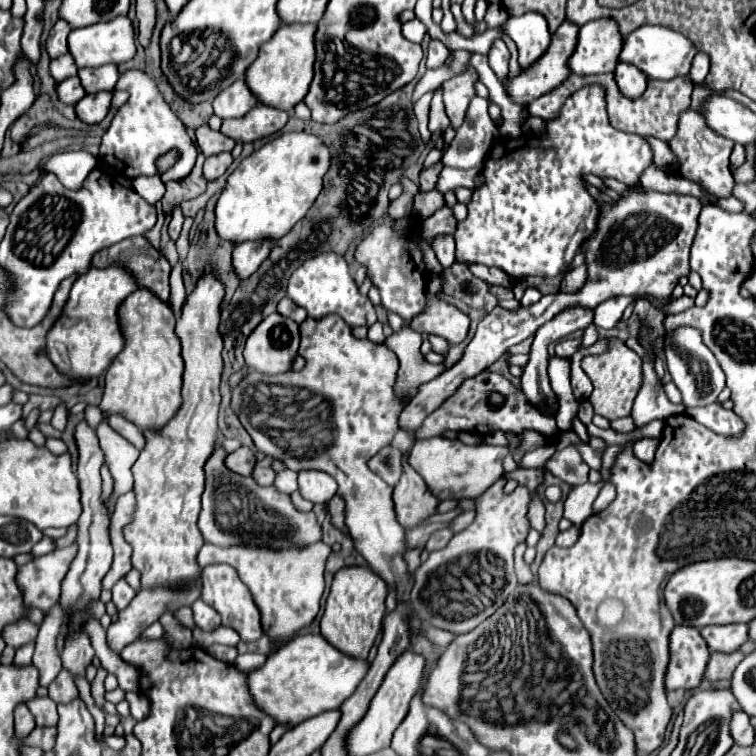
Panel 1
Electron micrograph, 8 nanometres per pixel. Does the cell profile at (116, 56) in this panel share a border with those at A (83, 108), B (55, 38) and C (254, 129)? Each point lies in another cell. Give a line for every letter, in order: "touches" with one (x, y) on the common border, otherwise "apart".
A: apart
B: touches (66, 41)
C: apart

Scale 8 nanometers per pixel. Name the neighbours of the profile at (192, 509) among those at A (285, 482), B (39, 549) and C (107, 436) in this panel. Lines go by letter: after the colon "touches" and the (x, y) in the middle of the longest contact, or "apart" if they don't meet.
A: apart
B: apart
C: touches (131, 470)

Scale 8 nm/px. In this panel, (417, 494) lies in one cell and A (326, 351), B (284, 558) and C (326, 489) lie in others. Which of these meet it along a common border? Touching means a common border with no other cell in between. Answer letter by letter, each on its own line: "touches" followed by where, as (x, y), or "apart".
A: touches (394, 510)
B: apart
C: apart

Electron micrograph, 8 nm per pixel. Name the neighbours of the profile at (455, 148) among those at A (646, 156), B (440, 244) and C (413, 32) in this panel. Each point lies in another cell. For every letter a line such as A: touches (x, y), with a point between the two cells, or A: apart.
A: touches (489, 151)
B: apart
C: apart

